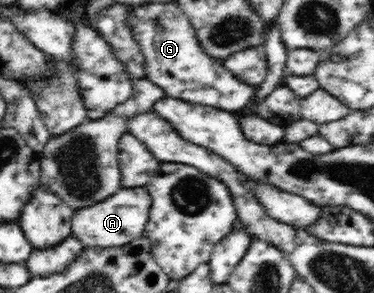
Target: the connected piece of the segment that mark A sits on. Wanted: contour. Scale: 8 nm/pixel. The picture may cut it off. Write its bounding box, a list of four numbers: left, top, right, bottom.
[70,188,152,249]

